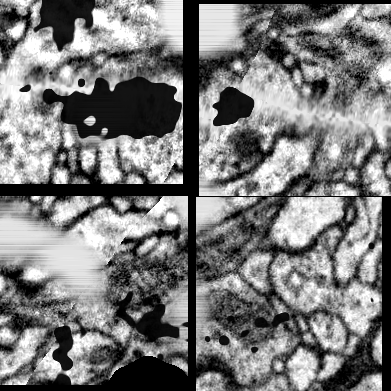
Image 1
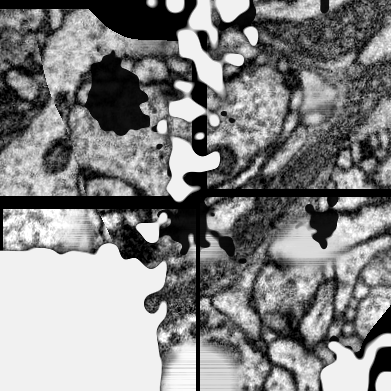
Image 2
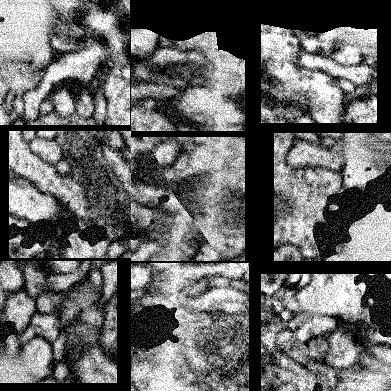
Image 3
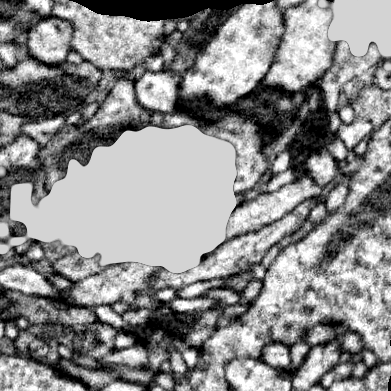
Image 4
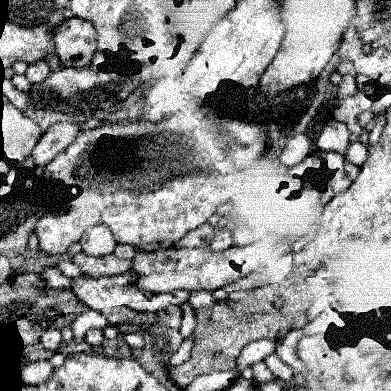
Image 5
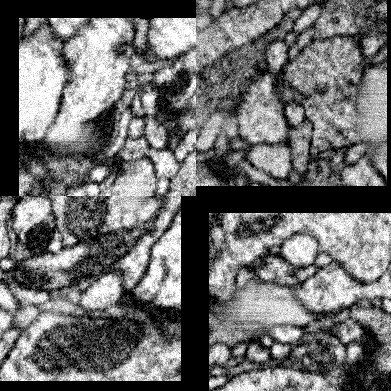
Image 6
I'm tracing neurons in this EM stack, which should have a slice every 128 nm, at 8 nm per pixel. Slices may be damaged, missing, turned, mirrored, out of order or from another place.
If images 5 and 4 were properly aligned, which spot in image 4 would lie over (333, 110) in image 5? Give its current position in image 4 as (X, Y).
(312, 138)

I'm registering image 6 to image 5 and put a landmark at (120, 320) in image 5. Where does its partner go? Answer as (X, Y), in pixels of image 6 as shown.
(284, 333)

